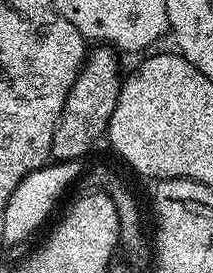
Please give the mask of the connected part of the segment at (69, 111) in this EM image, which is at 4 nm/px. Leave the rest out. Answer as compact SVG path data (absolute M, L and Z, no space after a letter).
M105 45L95 46L87 54L72 89L68 89L68 101L64 101L60 121L54 130L50 154L55 160L81 160L93 149L94 142L106 135L123 81L123 76L118 75L117 57L115 48Z

